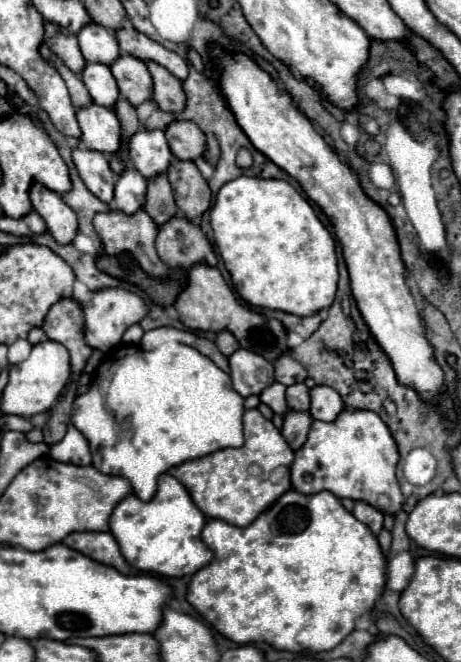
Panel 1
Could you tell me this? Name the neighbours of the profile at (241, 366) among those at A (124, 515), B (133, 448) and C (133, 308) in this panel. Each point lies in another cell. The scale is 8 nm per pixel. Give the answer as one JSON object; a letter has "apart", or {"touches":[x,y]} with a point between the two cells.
{"A":"apart","B":{"touches":[233,387]},"C":"apart"}

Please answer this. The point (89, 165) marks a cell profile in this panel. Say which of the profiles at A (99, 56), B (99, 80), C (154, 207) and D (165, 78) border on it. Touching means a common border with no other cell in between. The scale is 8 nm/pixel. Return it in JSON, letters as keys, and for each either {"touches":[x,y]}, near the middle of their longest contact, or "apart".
{"A":"apart","B":"apart","C":"apart","D":"apart"}

